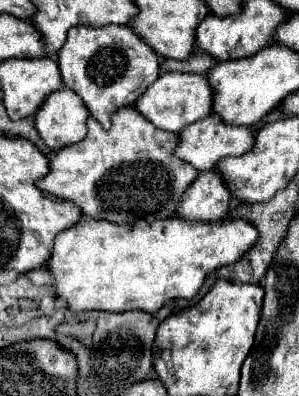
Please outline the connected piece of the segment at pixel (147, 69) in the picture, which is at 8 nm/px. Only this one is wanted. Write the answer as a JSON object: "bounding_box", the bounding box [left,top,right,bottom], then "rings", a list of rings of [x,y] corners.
{"bounding_box":[59,26,159,130],"rings":[[[77,26],[67,34],[65,46],[59,50],[59,70],[63,84],[83,98],[87,110],[105,130],[111,128],[111,118],[117,108],[133,106],[135,96],[141,96],[147,86],[159,78],[159,56],[143,42],[131,26],[89,28]]]}

